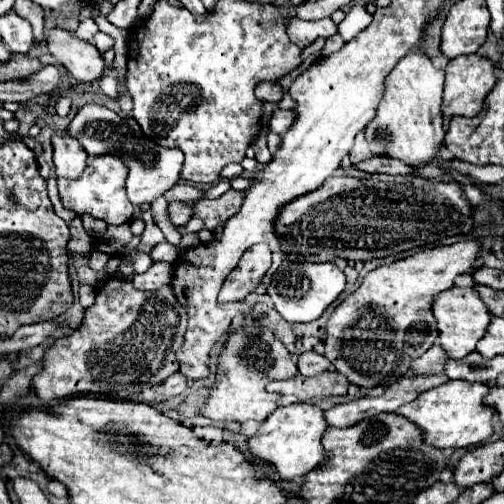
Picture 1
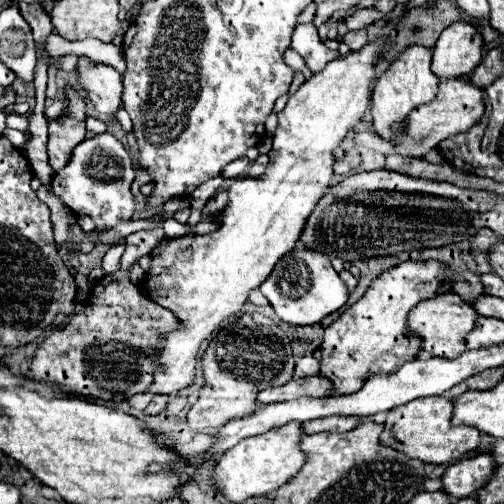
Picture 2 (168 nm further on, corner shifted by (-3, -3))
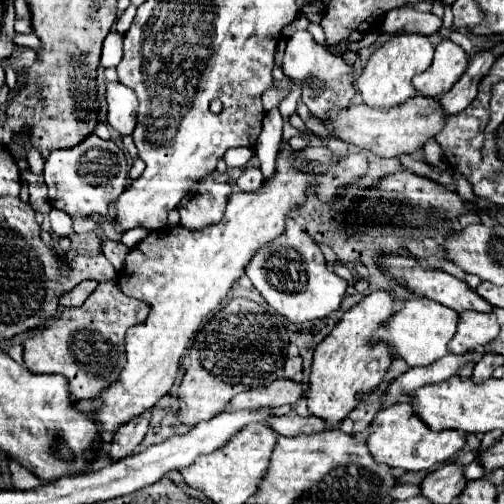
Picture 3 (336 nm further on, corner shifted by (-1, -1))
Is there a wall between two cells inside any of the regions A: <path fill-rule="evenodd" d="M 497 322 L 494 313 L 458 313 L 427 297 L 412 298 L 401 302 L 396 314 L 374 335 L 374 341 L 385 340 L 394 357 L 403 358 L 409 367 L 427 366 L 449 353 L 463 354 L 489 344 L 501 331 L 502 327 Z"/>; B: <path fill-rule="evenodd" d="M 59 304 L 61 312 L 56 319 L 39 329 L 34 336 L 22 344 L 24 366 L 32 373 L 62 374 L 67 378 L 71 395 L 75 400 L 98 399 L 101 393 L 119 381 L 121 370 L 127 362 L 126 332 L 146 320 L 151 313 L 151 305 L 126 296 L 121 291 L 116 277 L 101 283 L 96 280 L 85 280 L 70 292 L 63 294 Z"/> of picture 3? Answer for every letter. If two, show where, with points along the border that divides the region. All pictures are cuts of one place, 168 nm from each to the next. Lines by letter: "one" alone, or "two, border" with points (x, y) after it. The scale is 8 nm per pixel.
A: two, border (459, 313), (454, 336), (449, 343), (450, 352)
B: two, border (99, 283), (80, 305), (64, 306), (61, 308)

